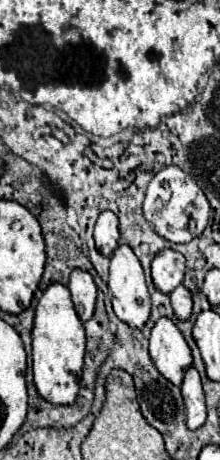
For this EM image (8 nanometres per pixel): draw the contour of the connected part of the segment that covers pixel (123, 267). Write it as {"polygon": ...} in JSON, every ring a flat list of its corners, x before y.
{"polygon":[[120,245,110,257,108,287,118,319,140,329,150,317,150,295,142,265,128,245]]}

